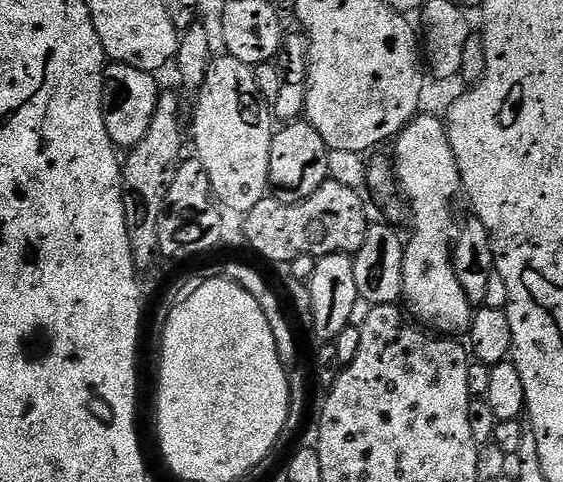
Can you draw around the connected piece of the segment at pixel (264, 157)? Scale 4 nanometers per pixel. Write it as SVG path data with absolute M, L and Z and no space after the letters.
M222 54L222 59L214 58L205 74L205 83L196 96L197 108L193 111L191 123L191 143L197 146L196 158L205 166L205 176L213 186L217 202L226 212L241 211L247 213L261 199L270 194L269 166L271 165L271 141L275 130L275 116L270 104L261 94L254 68L248 63Z

